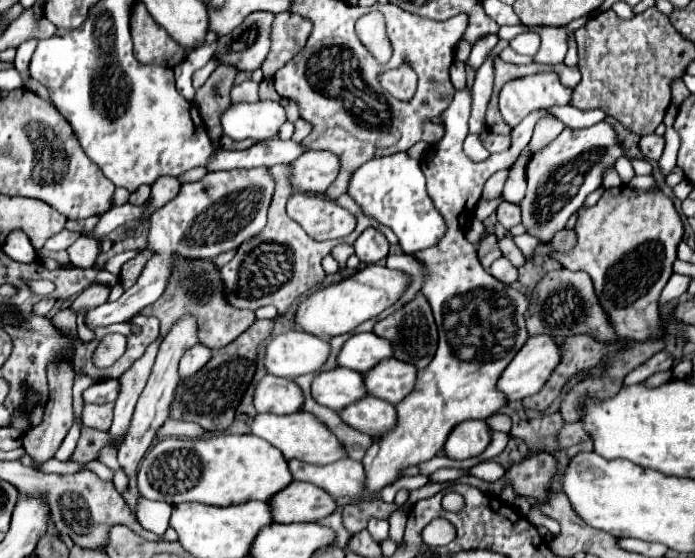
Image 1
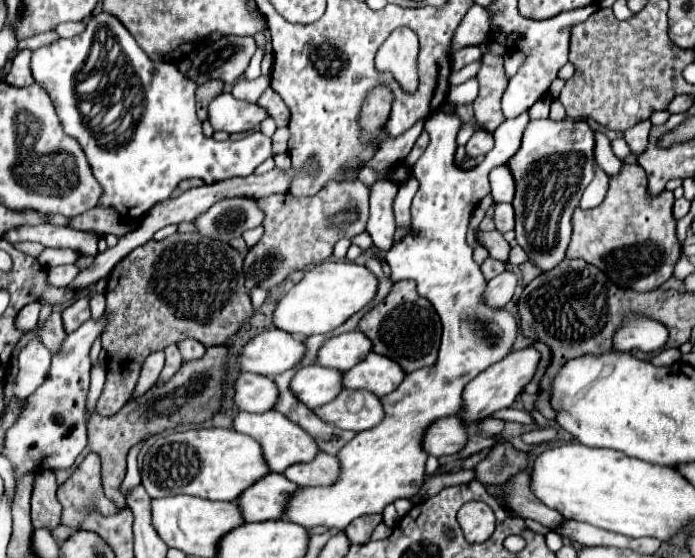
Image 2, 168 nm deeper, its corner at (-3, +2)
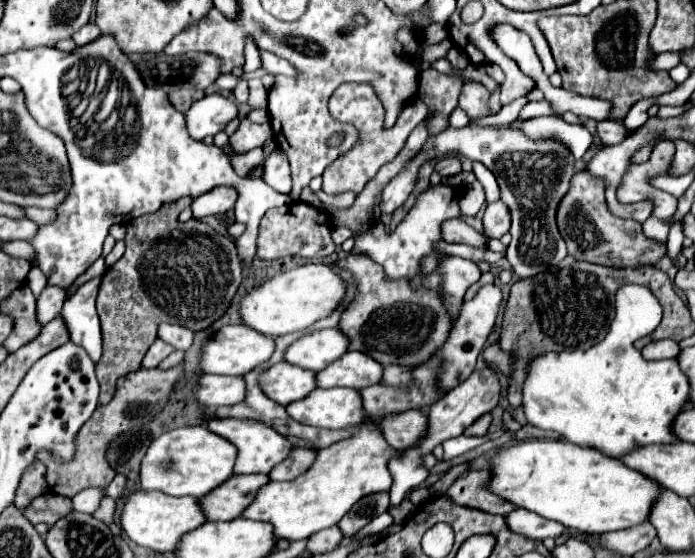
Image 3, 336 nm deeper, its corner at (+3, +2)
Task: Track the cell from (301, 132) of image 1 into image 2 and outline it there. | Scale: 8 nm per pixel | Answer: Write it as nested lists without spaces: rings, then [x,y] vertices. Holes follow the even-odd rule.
[[[282,127],[274,133],[272,141],[274,141],[274,153],[286,153],[288,149],[288,139],[290,139],[290,129]]]

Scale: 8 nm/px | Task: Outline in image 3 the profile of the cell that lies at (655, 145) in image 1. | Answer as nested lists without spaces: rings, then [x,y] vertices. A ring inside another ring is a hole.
[[[606,119],[606,121],[598,121],[596,133],[598,133],[598,137],[600,137],[602,143],[606,143],[606,145],[618,145],[626,137],[626,127],[622,123]]]

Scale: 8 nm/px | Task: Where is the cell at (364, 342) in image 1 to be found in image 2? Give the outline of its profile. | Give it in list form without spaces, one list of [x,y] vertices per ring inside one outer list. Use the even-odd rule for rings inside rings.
[[[350,331],[334,335],[320,347],[318,365],[346,371],[358,365],[358,361],[362,361],[368,353],[372,353],[370,339],[362,331]]]

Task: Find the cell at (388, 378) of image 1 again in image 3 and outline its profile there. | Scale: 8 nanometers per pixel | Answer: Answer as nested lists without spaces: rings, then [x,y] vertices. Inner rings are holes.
[[[346,351],[344,357],[336,359],[332,365],[316,373],[316,387],[364,389],[380,383],[380,379],[382,379],[382,365],[378,361],[372,361],[372,357],[360,351]]]

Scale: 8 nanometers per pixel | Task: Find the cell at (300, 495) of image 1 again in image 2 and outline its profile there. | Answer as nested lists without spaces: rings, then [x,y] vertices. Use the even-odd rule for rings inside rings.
[[[270,473],[246,489],[236,503],[246,521],[274,521],[284,517],[286,505],[298,489],[300,485],[294,485],[282,473]]]

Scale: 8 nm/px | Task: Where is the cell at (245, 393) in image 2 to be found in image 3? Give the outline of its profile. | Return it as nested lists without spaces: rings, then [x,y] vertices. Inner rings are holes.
[[[202,375],[194,387],[194,397],[198,403],[216,409],[218,405],[234,405],[244,401],[246,387],[242,377],[224,375]]]

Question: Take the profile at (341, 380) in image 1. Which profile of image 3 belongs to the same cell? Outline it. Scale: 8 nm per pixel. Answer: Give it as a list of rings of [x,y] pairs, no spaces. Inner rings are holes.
[[[284,361],[262,371],[258,377],[258,385],[268,399],[280,405],[298,401],[316,389],[312,371],[300,369],[296,365],[288,365]]]

